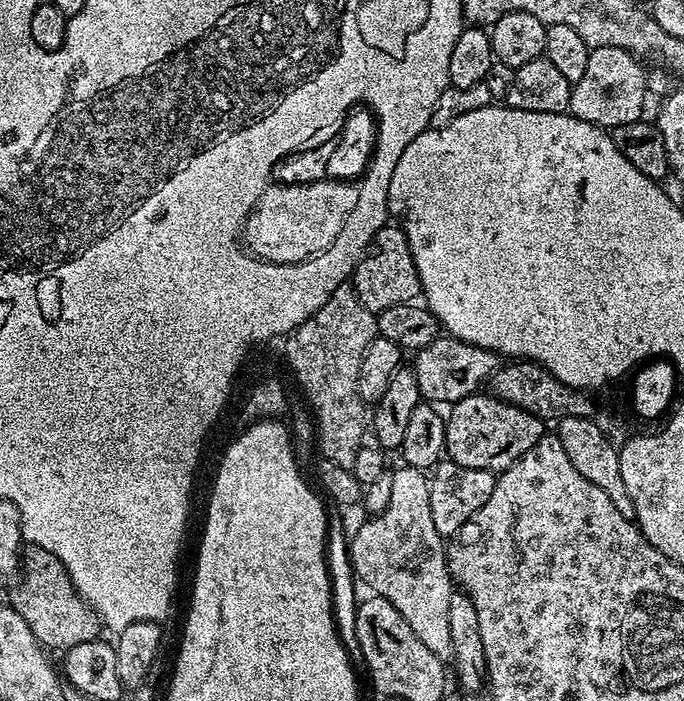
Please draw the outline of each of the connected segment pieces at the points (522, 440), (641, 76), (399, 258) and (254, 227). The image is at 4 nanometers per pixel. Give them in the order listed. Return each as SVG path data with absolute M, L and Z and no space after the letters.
M473 394L462 398L457 404L451 405L449 412L452 413L447 413L444 426L444 450L447 459L458 462L458 466L470 466L474 470L497 474L503 472L518 458L522 458L522 454L526 454L526 450L530 450L530 446L534 446L534 442L538 442L538 438L546 432L545 421L539 416L489 394Z
M620 47L591 49L585 73L572 85L569 113L609 130L640 120L646 102L646 74L641 64L631 52Z
M395 223L381 226L378 234L367 241L362 262L358 262L356 271L350 276L351 287L355 289L361 304L373 313L386 310L390 306L413 303L421 295L420 278L410 254L410 242L406 234Z
M321 179L313 184L269 183L244 221L242 240L251 255L270 264L300 264L343 237L350 212L358 206L358 187L346 180Z

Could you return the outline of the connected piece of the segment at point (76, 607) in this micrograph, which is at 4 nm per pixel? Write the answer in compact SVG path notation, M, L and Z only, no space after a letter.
M35 546L25 547L22 552L22 575L19 580L20 588L13 590L10 607L22 614L22 618L26 618L26 626L30 626L34 638L45 649L67 650L74 646L82 646L82 642L90 642L101 635L99 616L80 597L78 590L72 585L66 566L62 566L62 562L54 558L50 550L42 550Z

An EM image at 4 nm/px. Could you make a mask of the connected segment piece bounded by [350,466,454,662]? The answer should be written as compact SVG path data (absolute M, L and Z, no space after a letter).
M400 466L393 471L393 481L391 483L390 502L381 513L373 515L371 518L365 519L366 522L355 533L350 536L350 555L352 557L352 571L359 583L364 584L369 589L369 593L386 598L386 602L390 602L390 606L394 606L394 610L398 610L398 614L402 614L402 618L406 618L406 623L410 626L410 630L414 630L414 634L418 634L418 638L437 656L439 660L448 662L452 659L452 639L450 638L450 598L454 591L454 581L452 575L448 572L448 561L446 559L446 544L438 534L438 530L434 530L434 517L430 514L430 490L428 489L430 480L421 469Z

